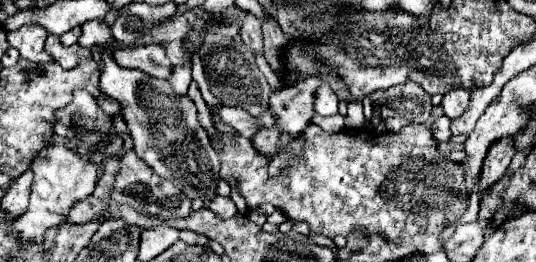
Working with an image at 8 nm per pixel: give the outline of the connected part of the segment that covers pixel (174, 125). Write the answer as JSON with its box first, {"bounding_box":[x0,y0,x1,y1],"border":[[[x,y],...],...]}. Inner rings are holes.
{"bounding_box":[78,20,220,204],"border":[[[92,20],[82,26],[82,36],[78,44],[84,48],[100,44],[104,48],[100,90],[122,106],[122,114],[134,140],[136,156],[144,160],[150,168],[154,168],[158,176],[178,186],[190,200],[202,200],[204,204],[208,204],[216,196],[216,186],[220,180],[220,158],[210,146],[210,138],[196,118],[196,106],[192,98],[174,94],[172,88],[168,88],[166,80],[152,78],[140,70],[120,68],[110,56],[110,42],[112,32],[104,20]]]}

